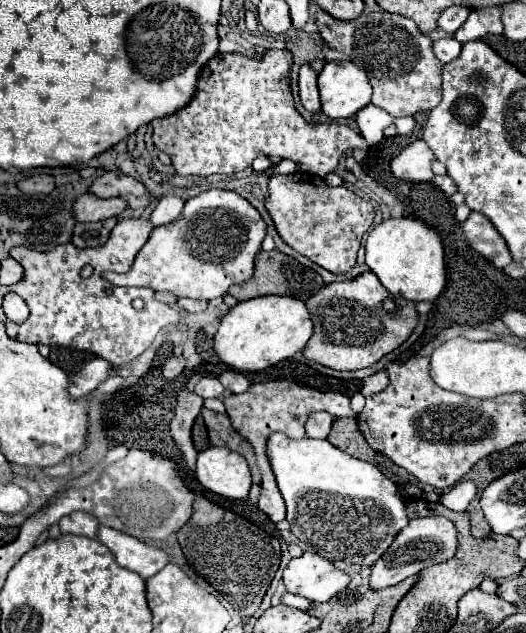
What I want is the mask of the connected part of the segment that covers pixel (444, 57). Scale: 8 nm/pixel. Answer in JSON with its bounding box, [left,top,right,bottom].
[433,37,461,63]

